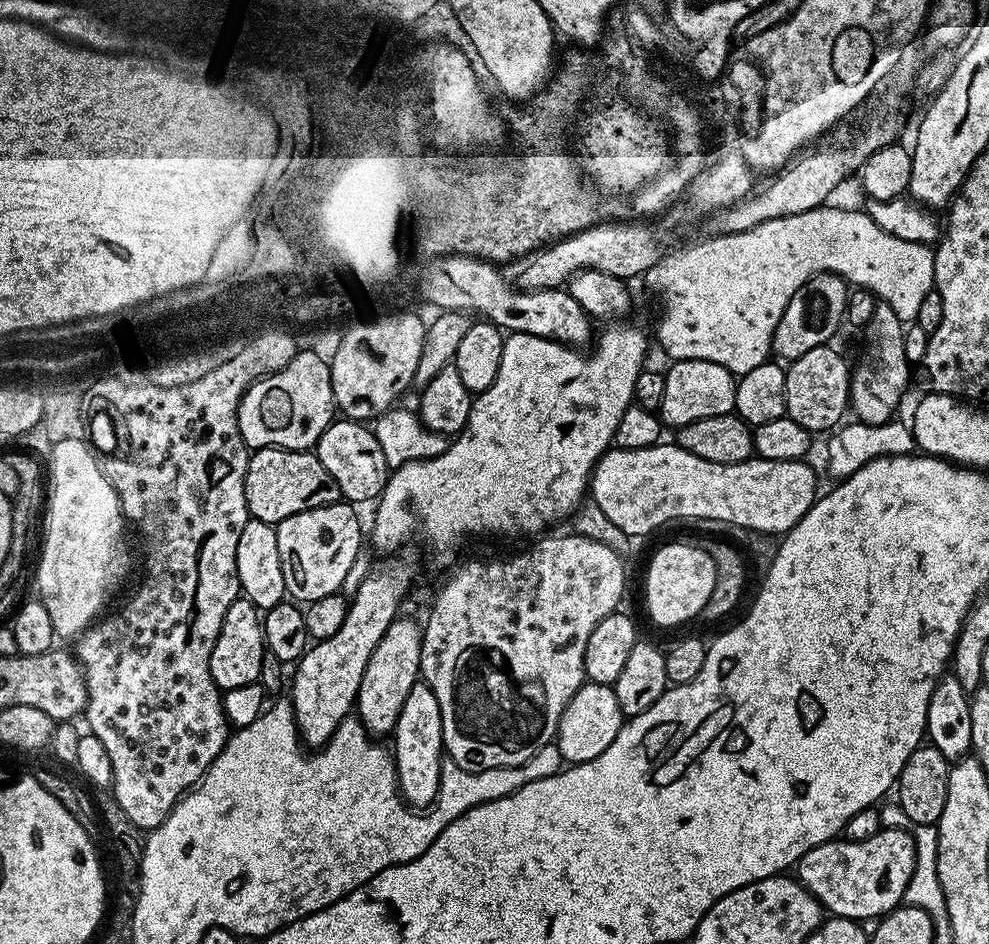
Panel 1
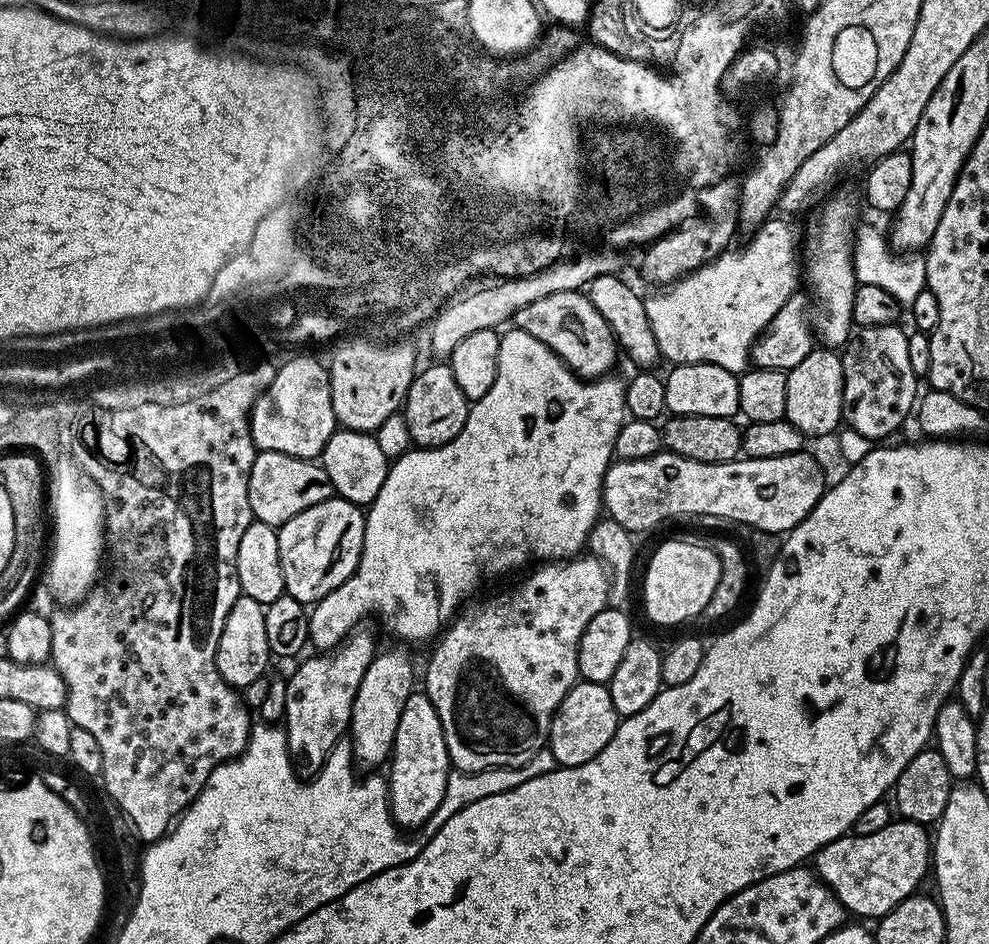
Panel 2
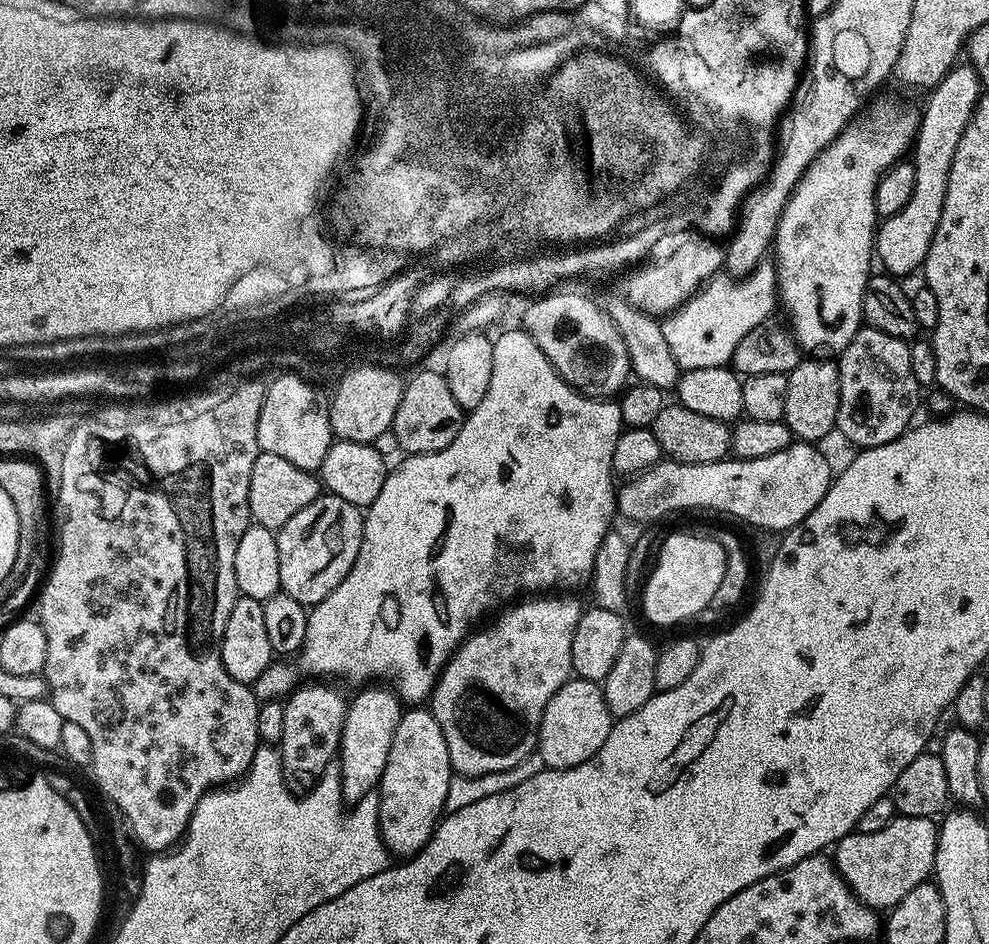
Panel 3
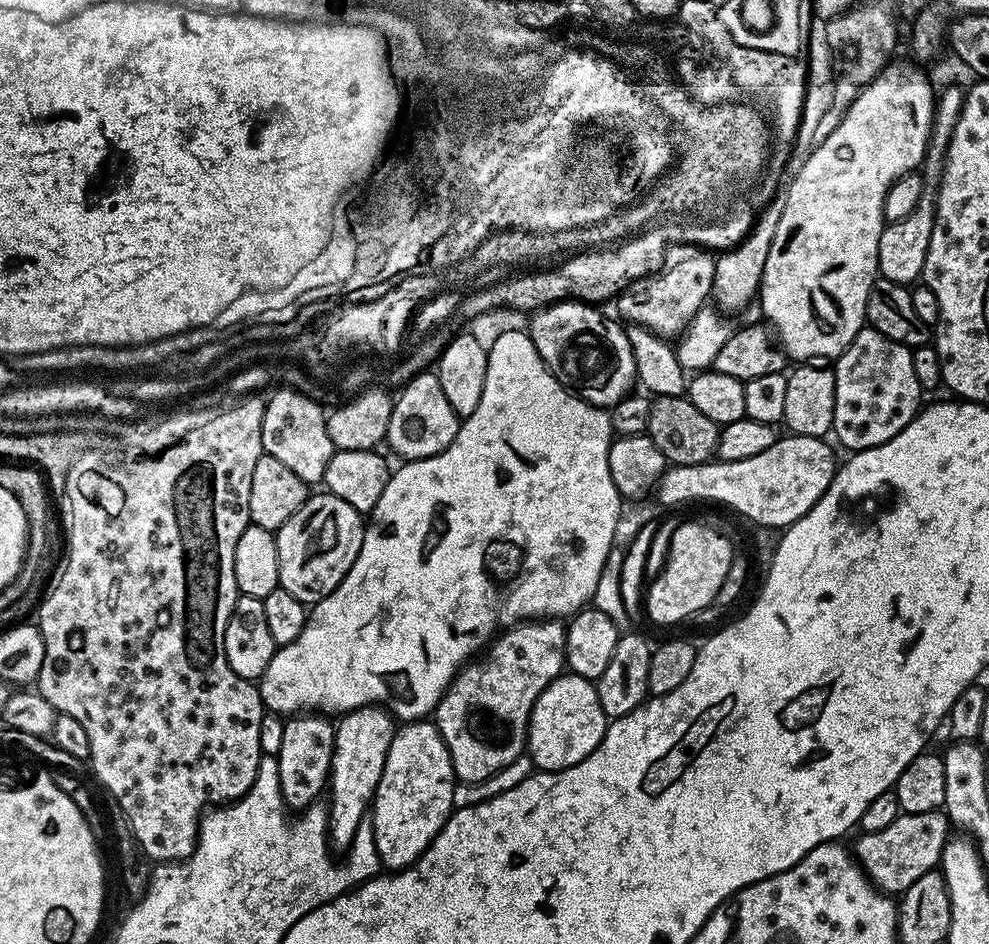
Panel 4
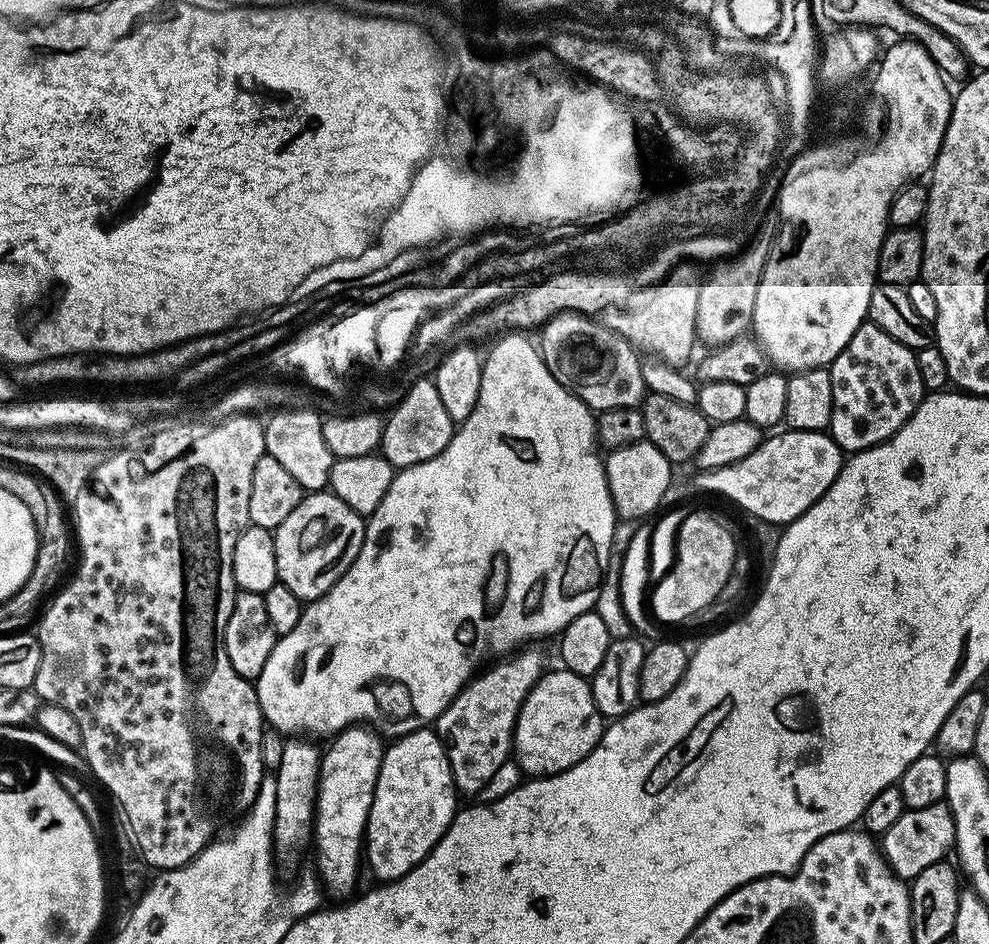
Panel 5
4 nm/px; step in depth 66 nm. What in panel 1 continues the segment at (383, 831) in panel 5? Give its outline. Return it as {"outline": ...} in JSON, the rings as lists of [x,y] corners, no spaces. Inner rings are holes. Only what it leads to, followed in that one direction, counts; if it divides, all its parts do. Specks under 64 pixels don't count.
{"outline":[[[418,682],[410,694],[406,694],[406,702],[402,702],[402,714],[398,714],[394,729],[395,736],[394,759],[400,794],[405,804],[417,810],[427,809],[436,802],[440,789],[440,766],[445,755],[442,714],[438,710],[438,698],[434,698],[434,690],[430,690],[428,684]]]}

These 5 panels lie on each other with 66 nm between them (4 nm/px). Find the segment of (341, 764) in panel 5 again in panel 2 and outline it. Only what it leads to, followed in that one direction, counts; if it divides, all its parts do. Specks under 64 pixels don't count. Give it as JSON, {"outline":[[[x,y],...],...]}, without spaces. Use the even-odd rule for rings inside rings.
{"outline":[[[392,648],[389,652],[377,651],[362,674],[362,686],[358,686],[352,707],[350,743],[357,765],[380,764],[383,760],[385,763],[391,757],[398,718],[402,718],[402,706],[406,706],[406,698],[410,698],[413,690],[412,664],[407,654],[400,648]]]}

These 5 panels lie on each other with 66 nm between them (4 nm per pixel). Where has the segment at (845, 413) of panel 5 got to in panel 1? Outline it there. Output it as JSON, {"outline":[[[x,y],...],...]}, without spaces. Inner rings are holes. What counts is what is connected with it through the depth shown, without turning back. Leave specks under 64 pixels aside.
{"outline":[[[883,302],[877,303],[870,322],[862,329],[864,357],[851,369],[848,385],[851,411],[856,411],[855,419],[862,424],[884,424],[891,421],[904,400],[910,371],[904,345],[905,331],[905,321],[900,320],[898,314],[894,314],[894,310],[890,310],[890,306]]]}

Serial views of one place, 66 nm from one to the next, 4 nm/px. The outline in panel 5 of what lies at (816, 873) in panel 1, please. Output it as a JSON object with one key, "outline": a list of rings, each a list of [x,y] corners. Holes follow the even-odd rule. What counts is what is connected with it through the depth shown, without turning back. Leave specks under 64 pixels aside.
{"outline":[[[947,803],[934,806],[922,806],[905,810],[902,818],[882,834],[884,860],[895,876],[905,882],[911,882],[926,866],[934,866],[945,859],[947,852],[953,851],[956,842],[956,827],[952,811]]]}

